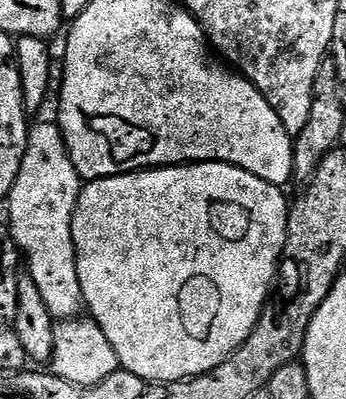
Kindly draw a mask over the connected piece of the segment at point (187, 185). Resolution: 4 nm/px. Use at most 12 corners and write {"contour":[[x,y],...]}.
{"contour":[[221,161],[81,188],[78,283],[123,368],[214,371],[290,201]]}

